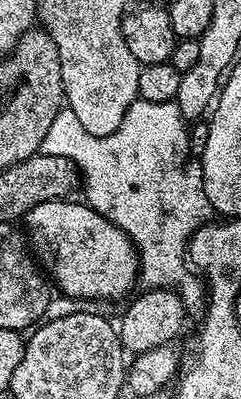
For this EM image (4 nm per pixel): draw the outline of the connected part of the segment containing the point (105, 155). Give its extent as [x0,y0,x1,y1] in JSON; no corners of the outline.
[42,100,213,319]

